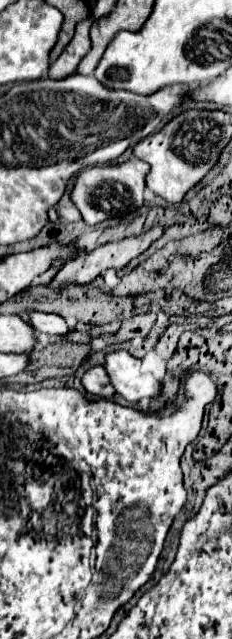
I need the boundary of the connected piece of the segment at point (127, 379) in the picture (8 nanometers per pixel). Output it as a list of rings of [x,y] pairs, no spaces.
[[[115,350],[105,356],[105,370],[109,382],[121,398],[127,402],[139,402],[145,398],[159,396],[161,380],[141,370],[141,360],[131,356],[127,350]]]

